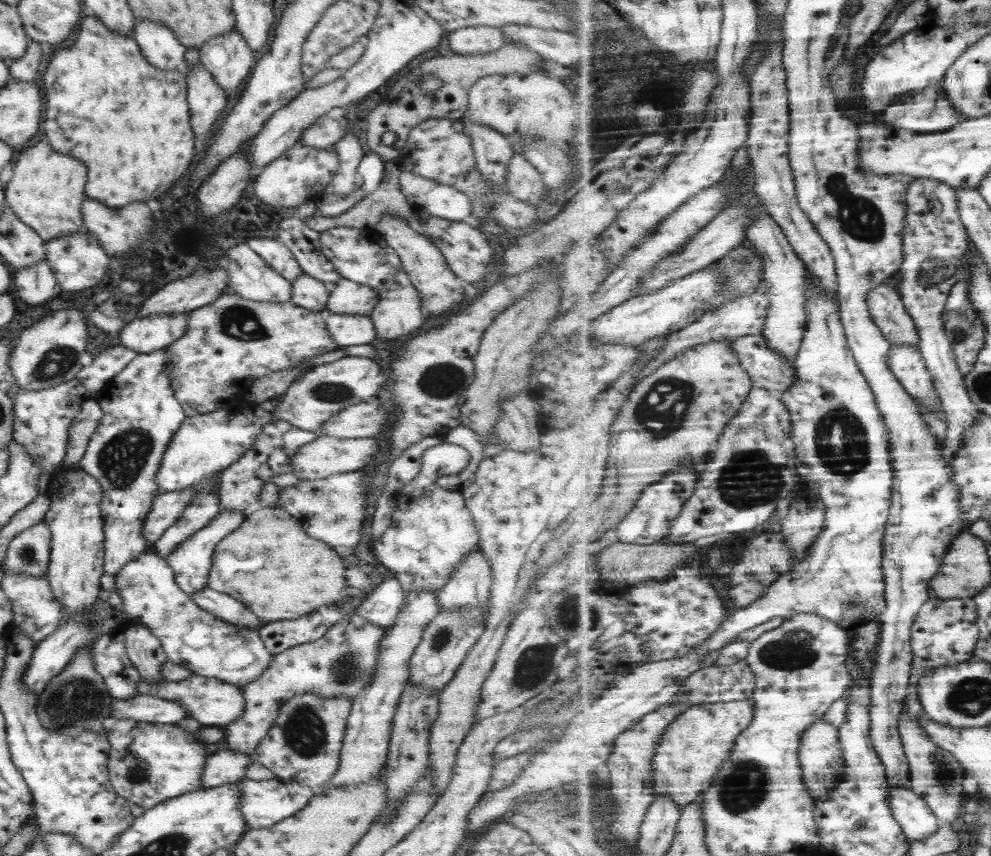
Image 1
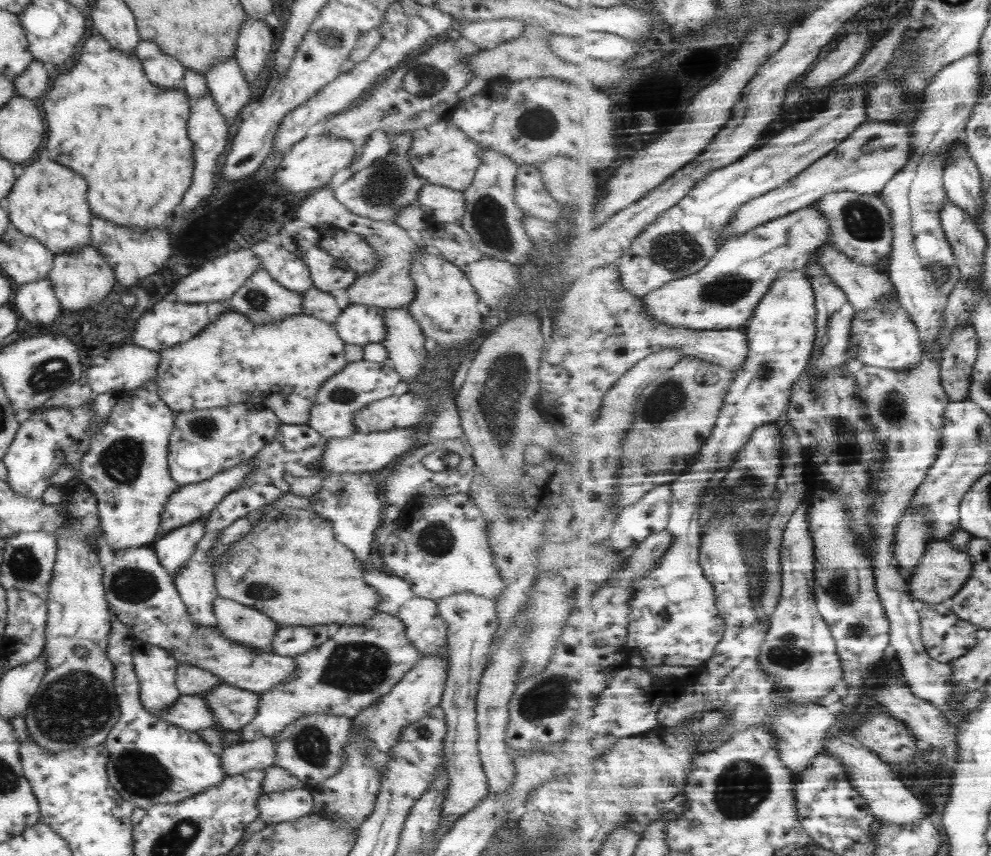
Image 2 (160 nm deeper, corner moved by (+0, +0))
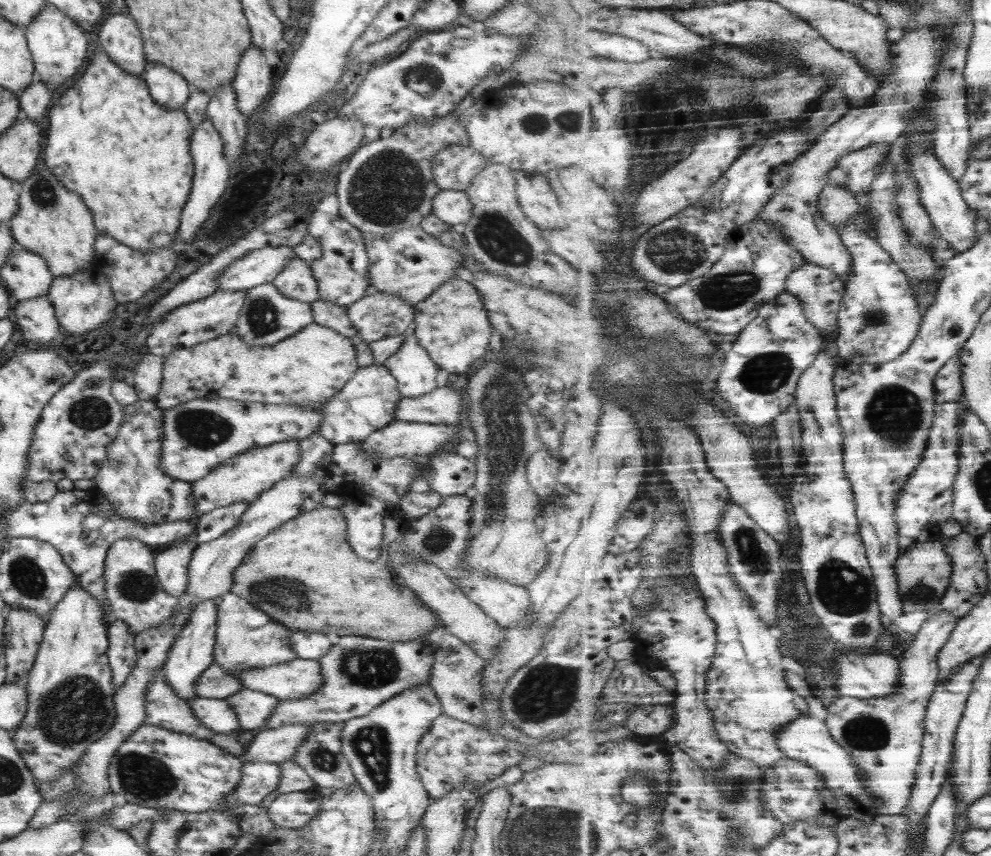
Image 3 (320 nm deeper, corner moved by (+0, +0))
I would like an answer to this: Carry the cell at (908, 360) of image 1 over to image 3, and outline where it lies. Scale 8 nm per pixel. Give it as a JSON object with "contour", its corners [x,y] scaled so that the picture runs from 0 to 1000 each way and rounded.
{"contour":[[[857,258],[849,262],[844,270],[861,297],[861,325],[854,329],[846,368],[846,412],[862,429],[895,425],[921,402],[929,386],[932,367],[916,324],[887,283],[867,271]]]}

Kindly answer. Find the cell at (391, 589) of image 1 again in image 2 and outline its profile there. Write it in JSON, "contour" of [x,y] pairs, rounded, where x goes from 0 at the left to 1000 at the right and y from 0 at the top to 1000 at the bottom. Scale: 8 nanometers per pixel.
{"contour":[[[418,696],[403,708],[399,720],[407,728],[409,743],[422,763],[427,764],[436,762],[440,757],[450,757],[450,729],[443,720],[438,702]]]}

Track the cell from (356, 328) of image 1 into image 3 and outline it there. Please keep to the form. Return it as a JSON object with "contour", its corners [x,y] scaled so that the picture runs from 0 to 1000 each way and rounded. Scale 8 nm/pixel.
{"contour":[[[372,340],[350,357],[348,368],[358,384],[359,395],[371,402],[409,390],[416,382],[417,360],[401,346]]]}

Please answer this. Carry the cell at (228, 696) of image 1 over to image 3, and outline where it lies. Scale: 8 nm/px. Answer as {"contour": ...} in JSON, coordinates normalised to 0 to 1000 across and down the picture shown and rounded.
{"contour":[[[243,803],[225,818],[235,831],[241,854],[263,852],[280,824],[280,817],[260,806]]]}

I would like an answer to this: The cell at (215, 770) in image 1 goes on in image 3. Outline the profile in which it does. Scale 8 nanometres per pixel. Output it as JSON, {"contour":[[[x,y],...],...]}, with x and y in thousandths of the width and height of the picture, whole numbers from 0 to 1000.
{"contour":[[[296,846],[277,852],[262,852],[254,867],[247,874],[243,890],[265,889],[277,893],[294,889],[300,871],[312,856],[312,846]]]}

